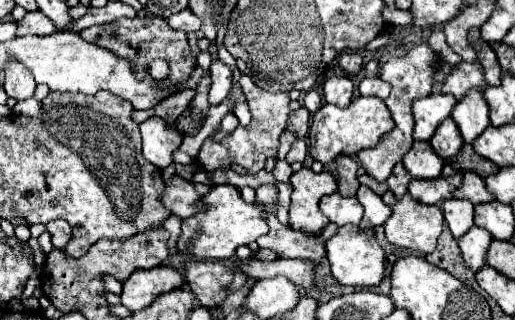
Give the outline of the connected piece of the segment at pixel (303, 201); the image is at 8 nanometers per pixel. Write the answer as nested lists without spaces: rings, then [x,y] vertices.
[[[302,168],[292,174],[290,184],[294,188],[290,204],[290,226],[308,234],[320,234],[326,228],[328,218],[324,218],[320,212],[318,202],[322,196],[336,192],[336,178],[328,172],[316,174],[310,168]]]

